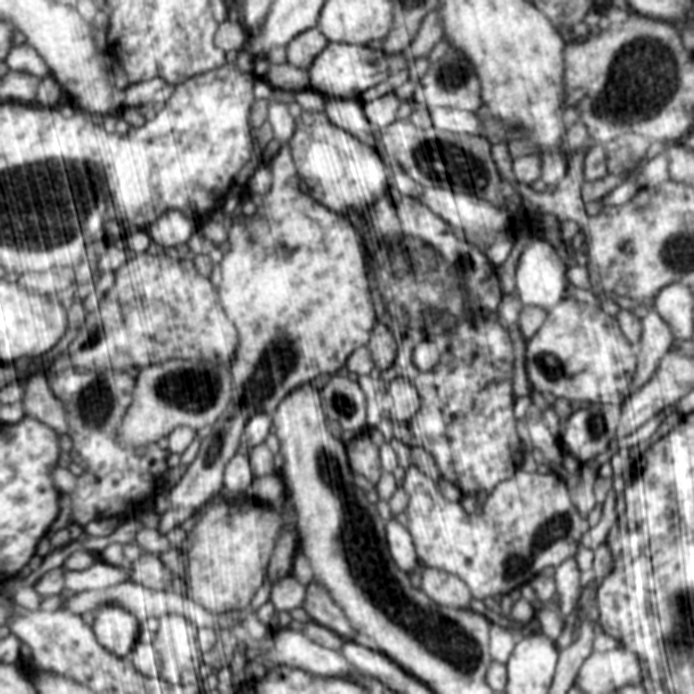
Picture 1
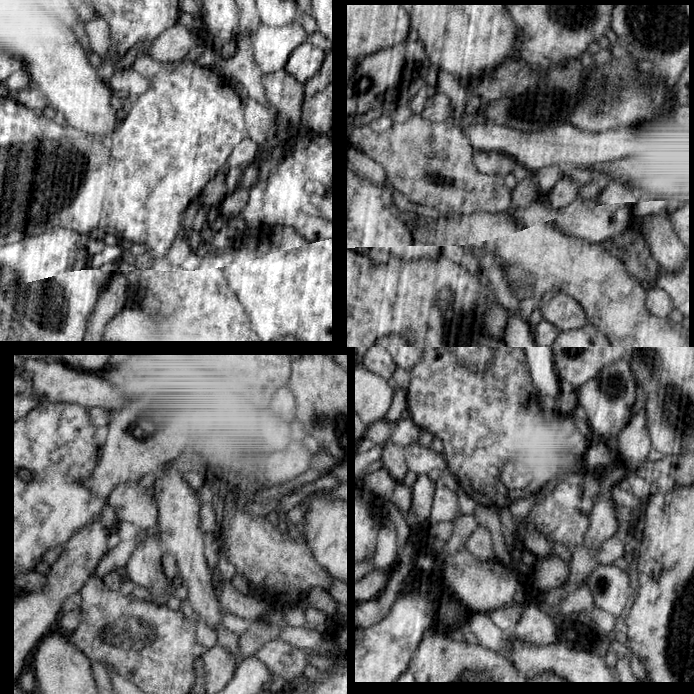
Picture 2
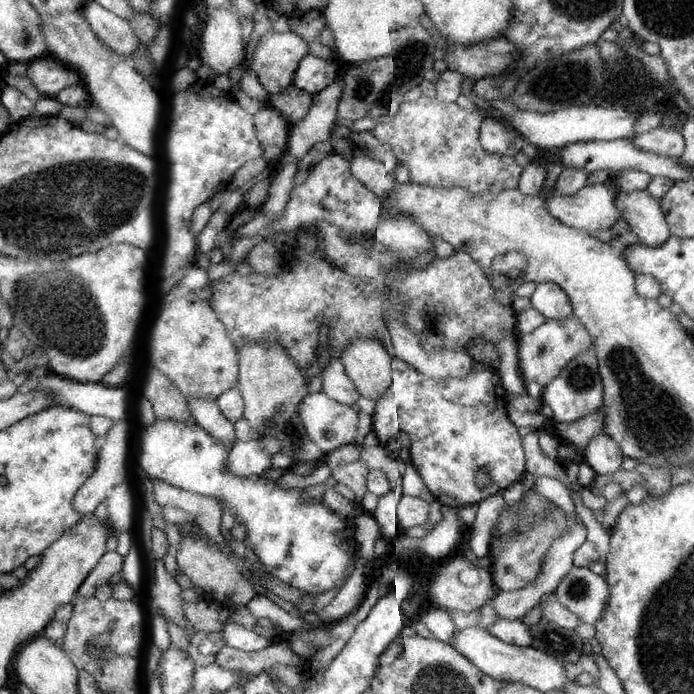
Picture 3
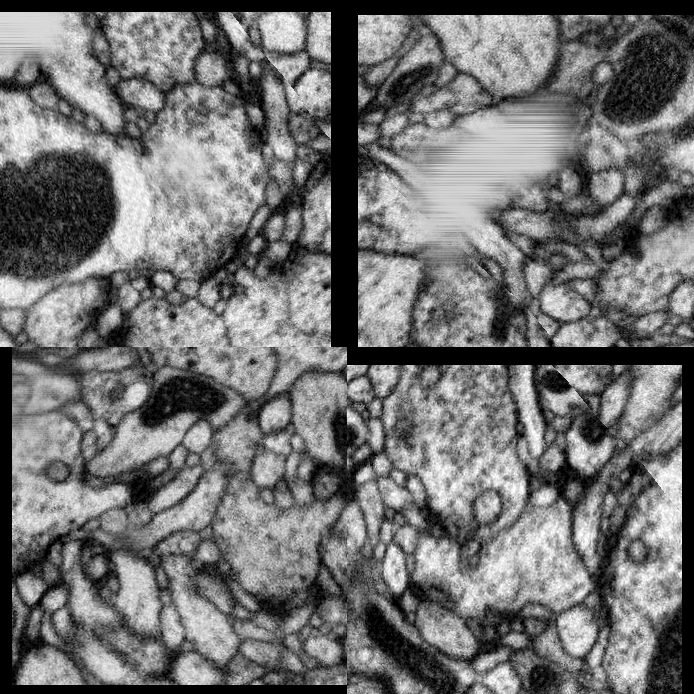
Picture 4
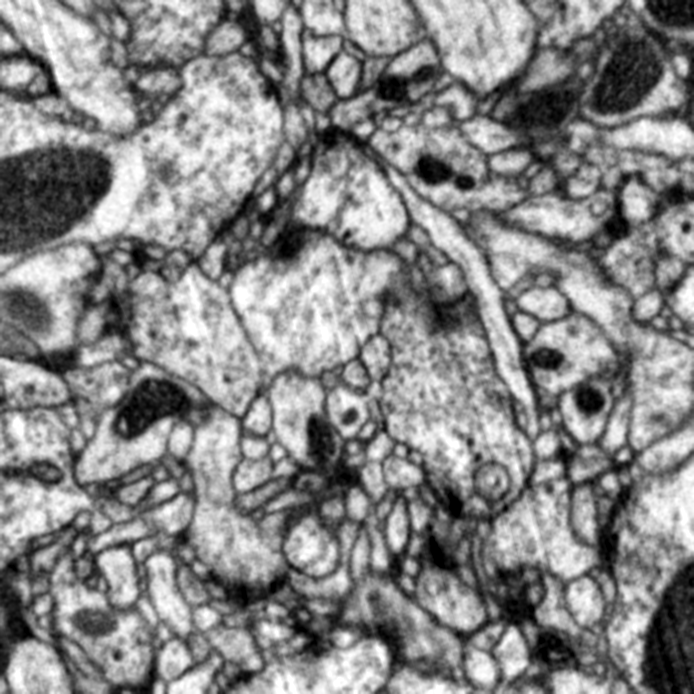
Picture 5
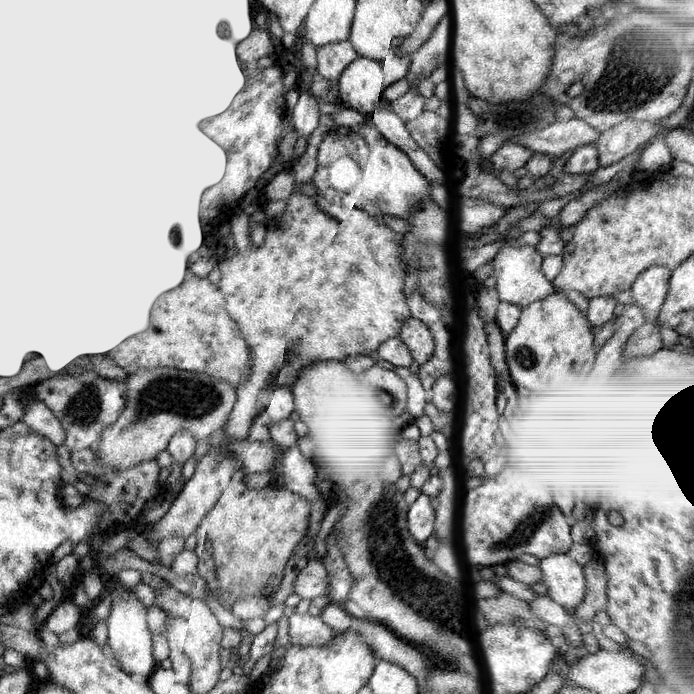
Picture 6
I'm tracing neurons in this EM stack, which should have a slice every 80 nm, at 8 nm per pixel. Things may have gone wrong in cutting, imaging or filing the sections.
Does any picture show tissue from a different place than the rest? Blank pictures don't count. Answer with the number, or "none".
none

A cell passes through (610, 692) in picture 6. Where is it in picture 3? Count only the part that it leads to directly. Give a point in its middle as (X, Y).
(505, 662)

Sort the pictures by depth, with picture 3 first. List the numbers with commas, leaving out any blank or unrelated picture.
3, 2, 5, 4, 6, 1

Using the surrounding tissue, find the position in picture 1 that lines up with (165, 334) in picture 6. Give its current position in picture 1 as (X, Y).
(171, 326)

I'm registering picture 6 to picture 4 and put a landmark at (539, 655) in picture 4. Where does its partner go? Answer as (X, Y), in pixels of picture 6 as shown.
(520, 600)

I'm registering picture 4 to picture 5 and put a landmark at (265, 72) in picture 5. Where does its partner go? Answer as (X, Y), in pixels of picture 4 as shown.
(244, 115)

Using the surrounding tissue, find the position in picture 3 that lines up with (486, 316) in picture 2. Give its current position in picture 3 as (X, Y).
(466, 301)

